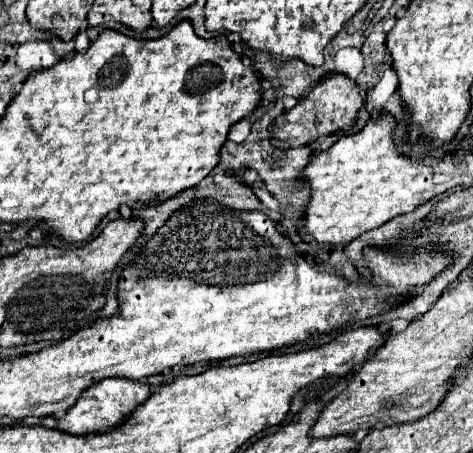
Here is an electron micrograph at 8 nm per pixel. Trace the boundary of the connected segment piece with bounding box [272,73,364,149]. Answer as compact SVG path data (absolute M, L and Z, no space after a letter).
M340 73L324 77L316 87L312 87L304 97L298 99L294 109L276 117L272 125L272 143L280 149L292 149L300 145L310 145L318 137L330 135L338 129L348 129L354 125L356 111L362 107L362 103L364 99L360 97L358 85L352 79Z

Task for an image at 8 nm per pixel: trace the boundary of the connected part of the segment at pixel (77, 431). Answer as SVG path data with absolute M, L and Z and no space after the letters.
M102 379L100 383L88 387L78 403L68 409L64 419L58 421L58 429L70 433L70 435L90 435L90 433L106 433L116 427L120 427L122 421L136 411L146 399L150 397L150 385L148 383L138 383L132 379Z

